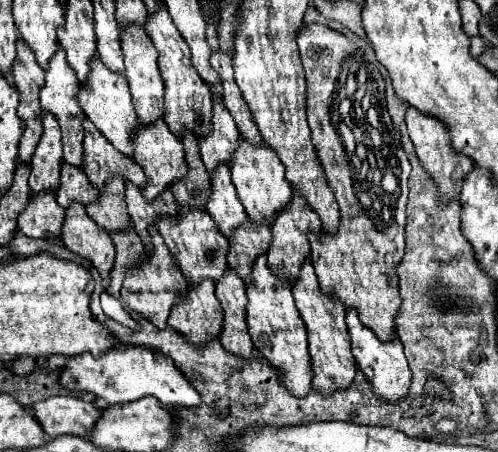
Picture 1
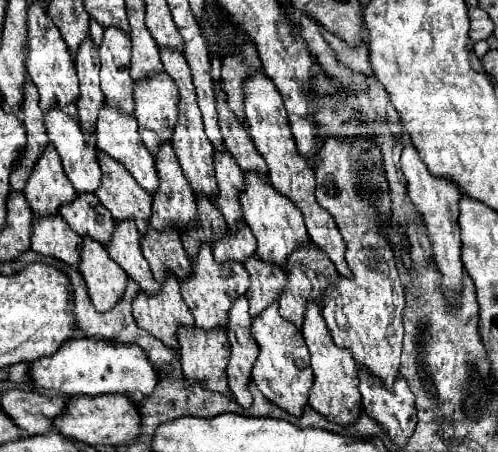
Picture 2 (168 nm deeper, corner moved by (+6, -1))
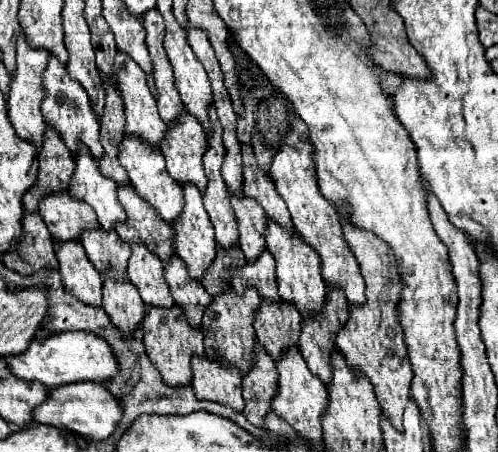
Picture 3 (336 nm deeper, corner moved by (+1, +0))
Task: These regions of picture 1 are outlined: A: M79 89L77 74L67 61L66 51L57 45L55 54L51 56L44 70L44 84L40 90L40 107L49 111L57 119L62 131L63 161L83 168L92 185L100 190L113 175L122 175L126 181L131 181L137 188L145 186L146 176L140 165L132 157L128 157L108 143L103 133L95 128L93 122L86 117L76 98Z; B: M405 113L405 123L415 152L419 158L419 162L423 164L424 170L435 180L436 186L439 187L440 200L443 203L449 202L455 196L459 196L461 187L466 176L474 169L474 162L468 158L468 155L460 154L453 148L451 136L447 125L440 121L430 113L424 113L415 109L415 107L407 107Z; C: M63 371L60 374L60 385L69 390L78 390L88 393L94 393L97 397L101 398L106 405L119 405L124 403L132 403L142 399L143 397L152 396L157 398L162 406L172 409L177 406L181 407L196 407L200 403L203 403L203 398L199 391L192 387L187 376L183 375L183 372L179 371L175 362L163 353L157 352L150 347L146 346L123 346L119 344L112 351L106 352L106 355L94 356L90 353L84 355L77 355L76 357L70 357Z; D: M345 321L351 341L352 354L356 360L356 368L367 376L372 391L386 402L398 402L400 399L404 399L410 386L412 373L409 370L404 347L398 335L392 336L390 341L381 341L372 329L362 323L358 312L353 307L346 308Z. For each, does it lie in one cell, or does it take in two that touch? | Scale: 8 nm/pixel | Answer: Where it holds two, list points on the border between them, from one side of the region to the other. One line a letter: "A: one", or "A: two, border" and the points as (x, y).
A: two, border (85, 117), (81, 121), (83, 128), (82, 167)
B: one
C: one
D: one

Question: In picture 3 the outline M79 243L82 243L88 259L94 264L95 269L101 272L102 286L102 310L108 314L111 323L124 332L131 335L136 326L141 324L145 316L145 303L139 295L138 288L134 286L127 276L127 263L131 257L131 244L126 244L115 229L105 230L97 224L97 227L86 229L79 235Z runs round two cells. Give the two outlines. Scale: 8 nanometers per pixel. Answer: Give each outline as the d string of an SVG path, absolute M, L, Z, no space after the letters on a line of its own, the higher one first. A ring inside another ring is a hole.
M97 227L86 229L79 235L88 259L98 272L107 270L117 280L127 276L127 263L131 257L131 244L126 244L115 229L105 230Z
M107 270L101 272L101 275L102 310L124 335L131 335L145 316L146 304L142 301L138 288L127 277L117 280Z

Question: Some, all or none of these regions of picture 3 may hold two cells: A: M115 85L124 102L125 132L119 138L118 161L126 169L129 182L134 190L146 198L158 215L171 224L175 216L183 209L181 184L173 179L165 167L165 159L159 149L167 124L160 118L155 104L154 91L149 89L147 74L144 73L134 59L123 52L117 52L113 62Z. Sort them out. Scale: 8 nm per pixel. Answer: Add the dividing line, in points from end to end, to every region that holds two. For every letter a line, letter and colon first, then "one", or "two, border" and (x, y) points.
A: two, border (125, 132), (136, 132), (158, 147)

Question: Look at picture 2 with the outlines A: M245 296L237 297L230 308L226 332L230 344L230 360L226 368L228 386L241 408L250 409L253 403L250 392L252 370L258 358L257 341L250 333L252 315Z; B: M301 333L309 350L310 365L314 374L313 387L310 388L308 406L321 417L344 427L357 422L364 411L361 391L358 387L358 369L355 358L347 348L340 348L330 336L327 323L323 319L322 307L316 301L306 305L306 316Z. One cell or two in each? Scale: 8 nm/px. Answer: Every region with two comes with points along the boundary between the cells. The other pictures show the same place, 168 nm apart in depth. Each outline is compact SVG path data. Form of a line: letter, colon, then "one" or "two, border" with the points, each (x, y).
A: one
B: one

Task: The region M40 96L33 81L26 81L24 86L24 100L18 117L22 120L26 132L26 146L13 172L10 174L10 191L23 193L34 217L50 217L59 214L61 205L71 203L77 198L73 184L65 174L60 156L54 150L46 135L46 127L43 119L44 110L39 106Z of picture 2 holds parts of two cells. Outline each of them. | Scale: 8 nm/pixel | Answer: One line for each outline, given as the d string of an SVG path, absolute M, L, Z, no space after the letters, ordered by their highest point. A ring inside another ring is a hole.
M26 81L24 100L18 117L22 120L26 132L26 146L13 172L10 174L10 191L23 193L31 171L35 168L45 149L49 147L49 138L43 119L44 110L39 106L40 96L33 81Z
M49 143L31 171L23 192L34 217L59 214L61 205L71 203L77 193L62 168L57 150Z

